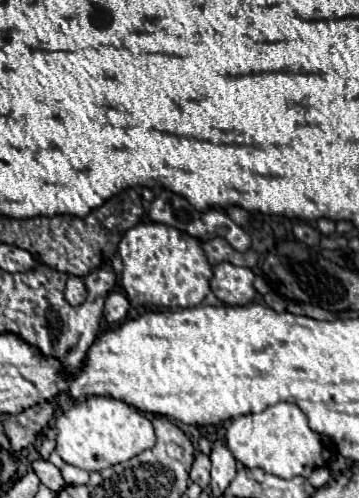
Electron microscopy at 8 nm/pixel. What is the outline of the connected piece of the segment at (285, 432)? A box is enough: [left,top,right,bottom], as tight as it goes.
[226,403,336,479]

